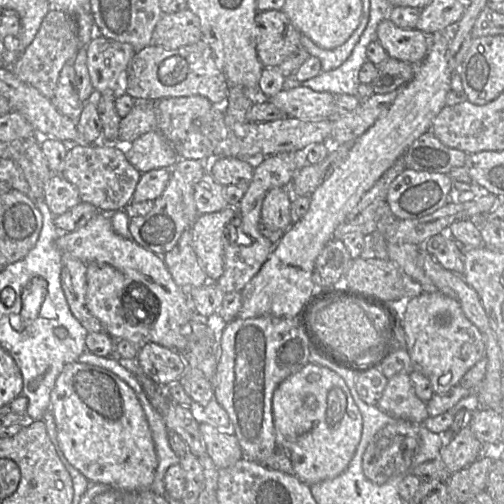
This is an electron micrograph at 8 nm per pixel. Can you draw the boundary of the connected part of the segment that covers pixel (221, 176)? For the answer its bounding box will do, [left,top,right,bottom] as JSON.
[207,157,254,186]

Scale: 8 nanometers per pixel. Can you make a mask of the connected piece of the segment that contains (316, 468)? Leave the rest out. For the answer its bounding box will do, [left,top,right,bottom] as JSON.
[272,363,363,485]

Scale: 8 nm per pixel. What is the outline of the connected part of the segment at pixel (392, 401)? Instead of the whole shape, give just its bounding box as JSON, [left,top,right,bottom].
[378,373,429,424]

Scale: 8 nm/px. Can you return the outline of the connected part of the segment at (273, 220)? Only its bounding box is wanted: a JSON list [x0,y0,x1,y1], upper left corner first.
[261,188,292,231]

